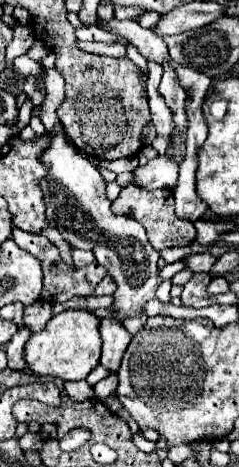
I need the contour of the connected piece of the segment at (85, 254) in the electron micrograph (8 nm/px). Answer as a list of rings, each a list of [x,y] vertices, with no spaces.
[[[73,249],[73,263],[75,263],[75,267],[77,269],[81,269],[81,267],[87,267],[89,263],[93,263],[95,261],[95,255],[91,253],[91,251],[81,251],[81,249]]]

